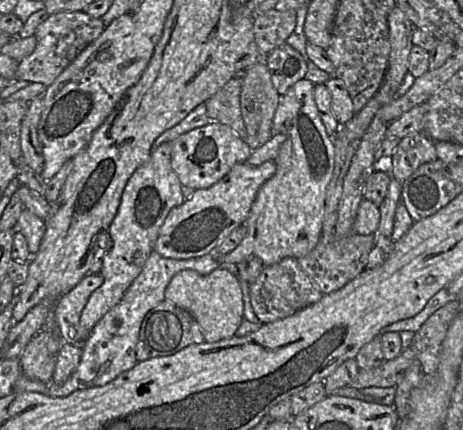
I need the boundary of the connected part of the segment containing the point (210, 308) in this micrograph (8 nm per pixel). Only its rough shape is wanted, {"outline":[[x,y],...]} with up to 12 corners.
{"outline":[[182,270],[165,299],[188,311],[207,342],[243,318],[238,276]]}

